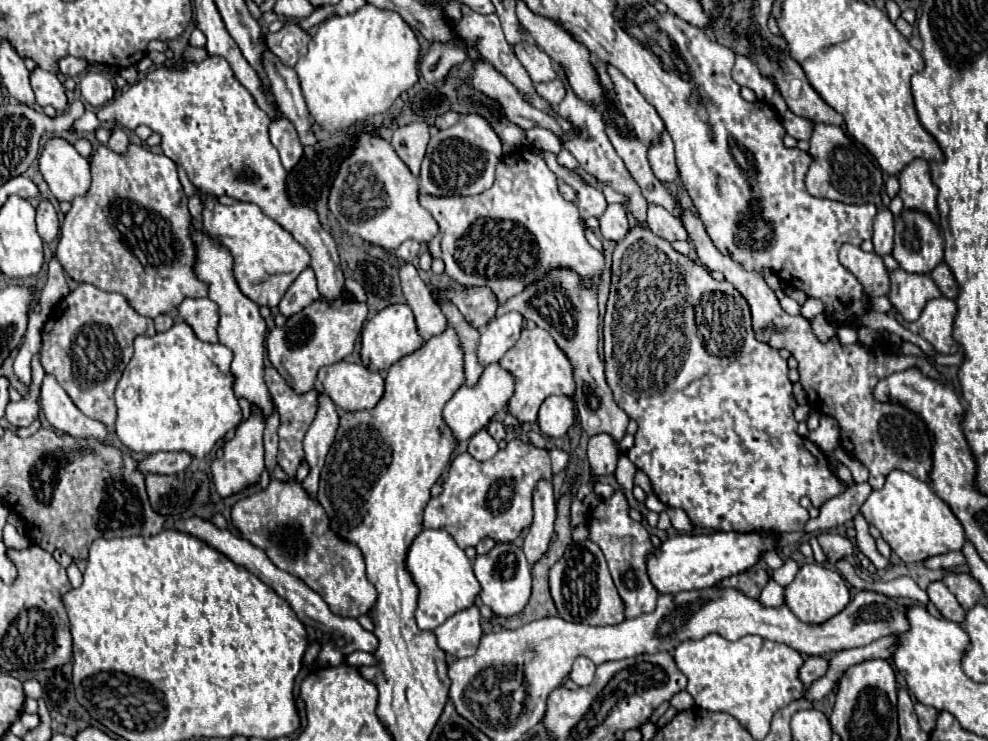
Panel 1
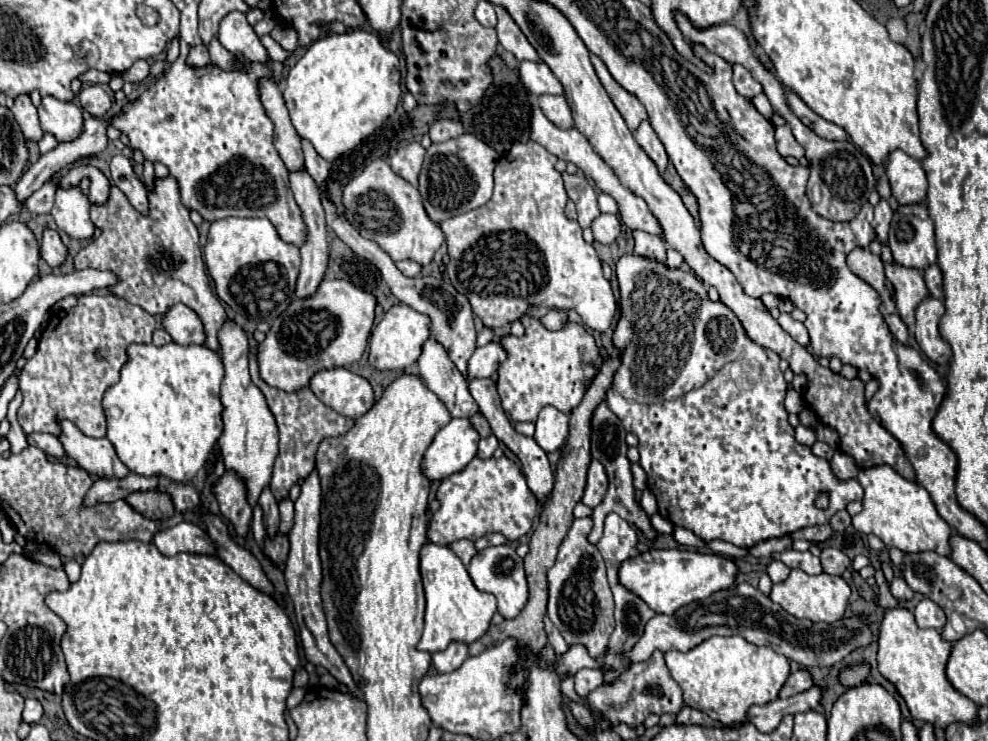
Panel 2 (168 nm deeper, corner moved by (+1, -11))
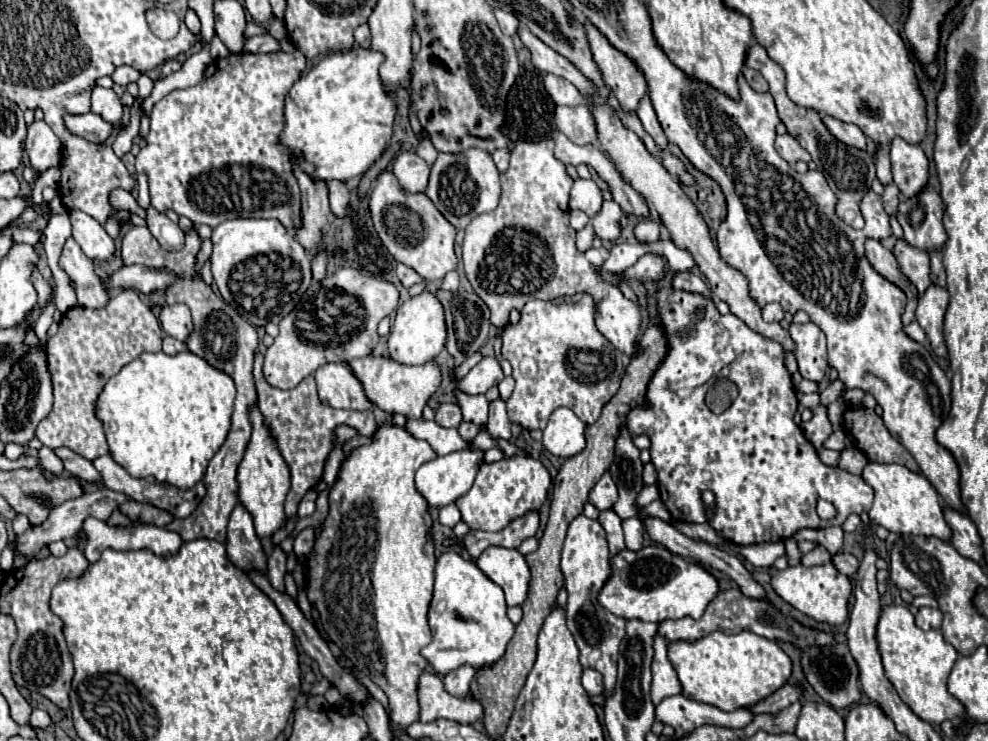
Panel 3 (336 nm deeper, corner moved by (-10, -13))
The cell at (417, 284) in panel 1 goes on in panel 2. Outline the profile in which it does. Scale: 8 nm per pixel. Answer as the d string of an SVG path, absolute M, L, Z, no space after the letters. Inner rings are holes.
M429 337L423 343L417 367L427 387L445 403L453 417L473 417L479 413L475 399L467 391L465 379L459 375L445 347L435 337Z

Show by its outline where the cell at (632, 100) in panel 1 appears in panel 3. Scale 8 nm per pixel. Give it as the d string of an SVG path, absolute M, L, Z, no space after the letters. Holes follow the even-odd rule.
M584 19L582 25L586 29L586 39L592 51L592 59L598 65L602 79L614 89L618 101L622 101L626 109L636 111L642 93L646 93L646 79L642 71L634 65L630 57L618 51L588 19Z

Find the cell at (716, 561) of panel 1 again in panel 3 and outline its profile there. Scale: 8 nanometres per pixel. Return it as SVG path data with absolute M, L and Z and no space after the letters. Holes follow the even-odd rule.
M662 545L642 547L640 551L618 551L610 557L610 569L612 573L598 593L598 605L626 621L640 619L662 623L686 615L700 619L706 605L718 593L718 581L704 567L688 563L680 555L672 555Z

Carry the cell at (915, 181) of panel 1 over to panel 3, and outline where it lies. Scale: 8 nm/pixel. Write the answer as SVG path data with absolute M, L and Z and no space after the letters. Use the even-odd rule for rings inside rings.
M894 137L890 143L890 159L894 183L906 197L914 197L930 177L924 151L920 149L920 145L912 145L902 137Z

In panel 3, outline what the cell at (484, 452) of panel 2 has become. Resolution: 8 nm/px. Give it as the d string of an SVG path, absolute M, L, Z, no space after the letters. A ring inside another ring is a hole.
M494 399L490 401L490 419L486 425L486 431L492 437L502 437L502 439L512 439L510 433L510 419L506 415L506 401L504 399Z

